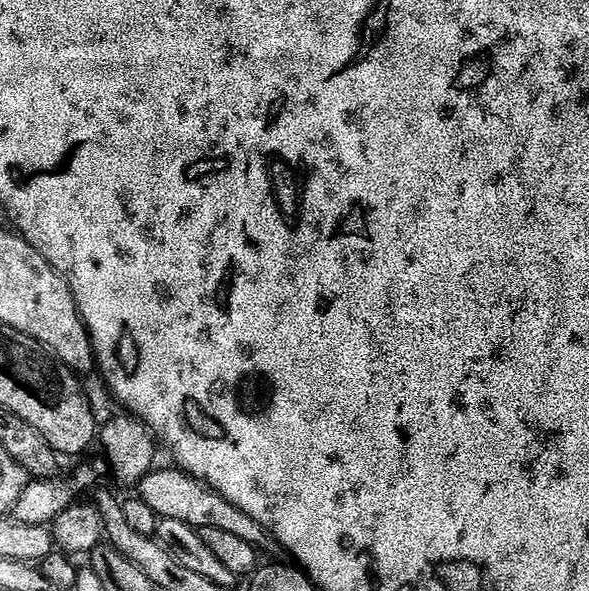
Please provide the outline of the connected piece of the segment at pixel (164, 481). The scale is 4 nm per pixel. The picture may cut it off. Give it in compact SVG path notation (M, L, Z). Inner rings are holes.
M177 466L169 467L155 467L136 486L137 499L152 506L152 510L159 518L164 520L173 518L176 522L184 522L199 530L207 528L237 534L243 542L248 542L253 548L261 549L265 555L267 552L270 555L267 557L274 558L277 557L274 555L279 555L280 549L277 540L260 526L260 522L256 522L256 518L252 518L249 514L244 514L244 510L232 506L232 502L228 502L228 498L220 495L206 481L200 480L196 476L189 476Z

